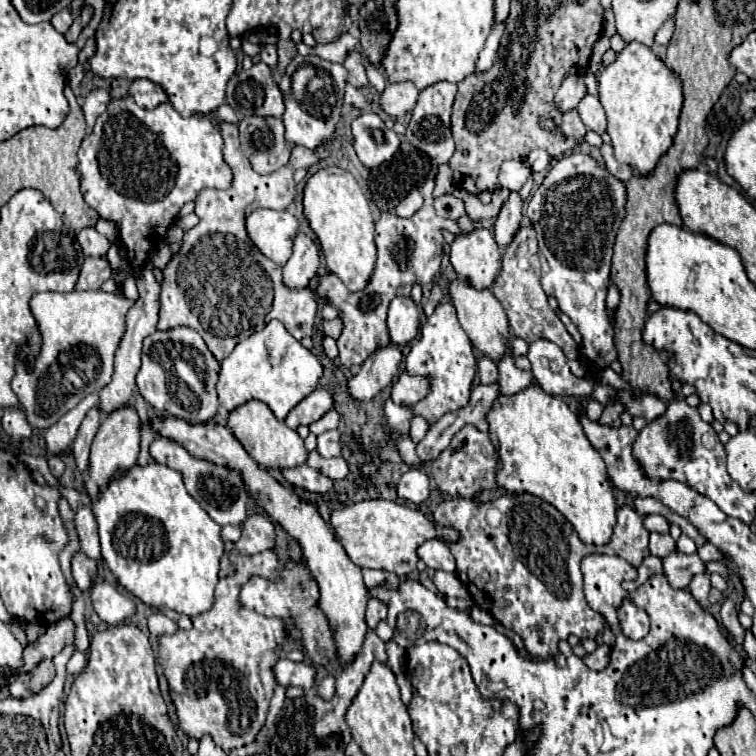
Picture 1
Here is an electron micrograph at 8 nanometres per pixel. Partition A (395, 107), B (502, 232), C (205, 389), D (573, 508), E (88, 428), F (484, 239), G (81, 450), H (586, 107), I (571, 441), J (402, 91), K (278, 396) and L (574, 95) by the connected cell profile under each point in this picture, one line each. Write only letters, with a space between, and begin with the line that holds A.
A J
B
C
D I
E G
F
H
K
L

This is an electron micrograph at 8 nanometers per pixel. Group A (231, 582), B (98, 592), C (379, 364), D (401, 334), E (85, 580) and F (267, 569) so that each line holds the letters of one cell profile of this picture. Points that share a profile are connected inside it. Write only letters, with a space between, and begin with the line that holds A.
A F
B
C
D
E

